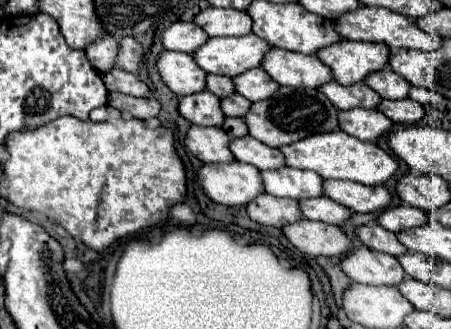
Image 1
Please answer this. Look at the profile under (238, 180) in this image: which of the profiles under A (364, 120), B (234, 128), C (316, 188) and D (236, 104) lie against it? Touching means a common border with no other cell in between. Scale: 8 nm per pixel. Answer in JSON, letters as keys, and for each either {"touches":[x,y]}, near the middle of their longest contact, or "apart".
{"A":"apart","B":"apart","C":{"touches":[262,182]},"D":"apart"}

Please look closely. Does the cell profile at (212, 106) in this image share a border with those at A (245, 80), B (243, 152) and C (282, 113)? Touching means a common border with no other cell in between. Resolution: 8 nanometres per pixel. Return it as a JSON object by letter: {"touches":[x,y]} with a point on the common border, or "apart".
{"A":"apart","B":"apart","C":"apart"}

